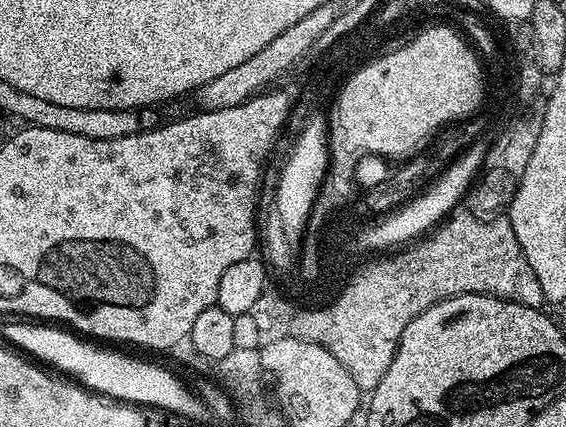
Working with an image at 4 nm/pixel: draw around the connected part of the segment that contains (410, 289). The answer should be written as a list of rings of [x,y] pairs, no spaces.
[[[454,210],[425,238],[393,254],[384,255],[381,264],[370,264],[350,285],[349,292],[342,296],[342,361],[338,366],[352,374],[352,382],[356,382],[358,389],[372,390],[380,378],[384,378],[388,366],[392,366],[392,358],[408,322],[450,296],[480,294],[494,296],[497,300],[511,300],[529,308],[543,307],[542,287],[540,282],[536,282],[536,274],[532,274],[528,258],[524,258],[524,250],[520,248],[506,248],[506,264],[452,264],[452,258],[468,258],[468,242],[484,242],[486,226],[500,226],[500,216],[495,220],[480,222],[480,218],[472,218],[470,212]]]

